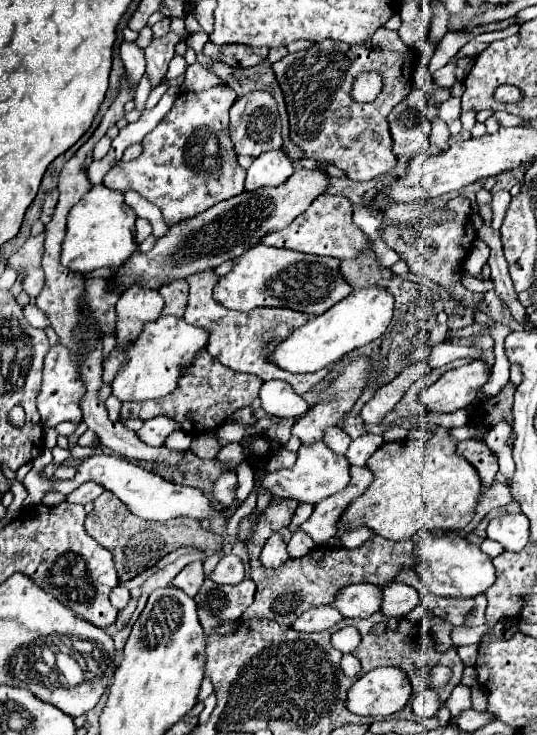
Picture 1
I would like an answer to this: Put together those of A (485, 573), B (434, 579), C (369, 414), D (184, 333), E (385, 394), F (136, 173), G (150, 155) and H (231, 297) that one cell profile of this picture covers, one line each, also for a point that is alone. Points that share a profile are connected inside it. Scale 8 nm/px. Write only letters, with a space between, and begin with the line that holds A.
A B
C E
D
F G
H

